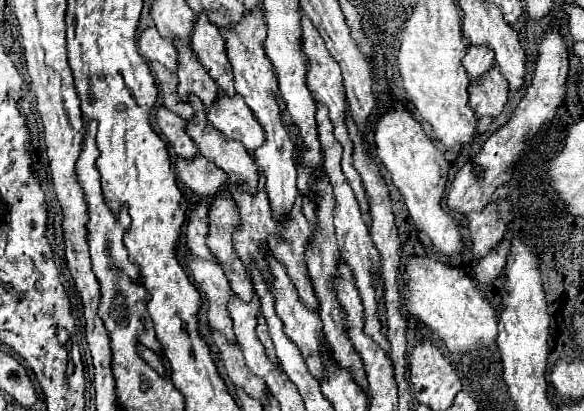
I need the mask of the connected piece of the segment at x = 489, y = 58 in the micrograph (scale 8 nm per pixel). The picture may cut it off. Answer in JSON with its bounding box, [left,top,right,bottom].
[463,45,493,81]

